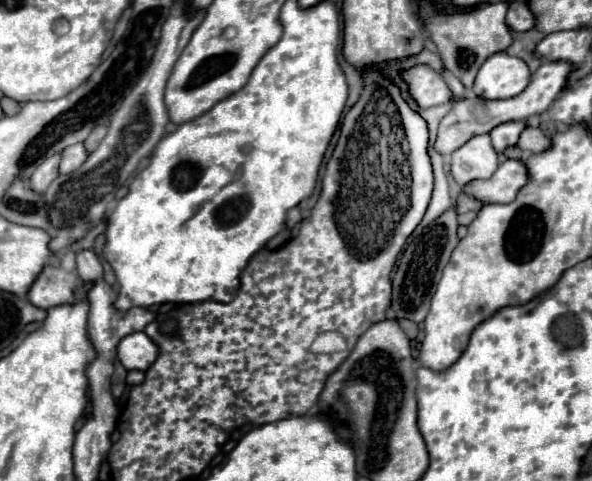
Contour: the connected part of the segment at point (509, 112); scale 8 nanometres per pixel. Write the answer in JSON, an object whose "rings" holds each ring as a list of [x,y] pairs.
{"rings":[[[544,61],[538,67],[538,71],[532,75],[530,85],[516,97],[502,99],[502,101],[488,101],[488,99],[482,99],[482,97],[458,99],[454,103],[452,111],[440,121],[434,149],[438,149],[438,153],[442,153],[442,155],[450,155],[458,147],[462,147],[470,137],[480,135],[480,133],[490,133],[500,123],[520,121],[520,119],[528,119],[528,117],[544,113],[552,105],[552,101],[558,97],[558,91],[562,91],[566,87],[568,73],[574,71],[574,69],[576,67],[566,63],[566,61]]]}

